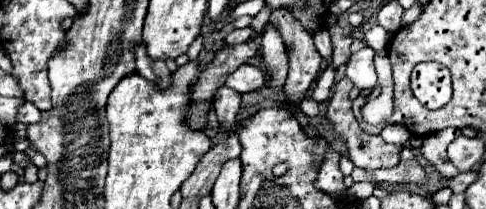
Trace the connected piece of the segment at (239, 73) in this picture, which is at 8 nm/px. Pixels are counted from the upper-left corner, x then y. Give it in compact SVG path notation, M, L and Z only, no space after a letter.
M242 65L224 83L226 87L232 87L236 93L250 93L258 91L266 85L266 73L260 67L254 65Z

